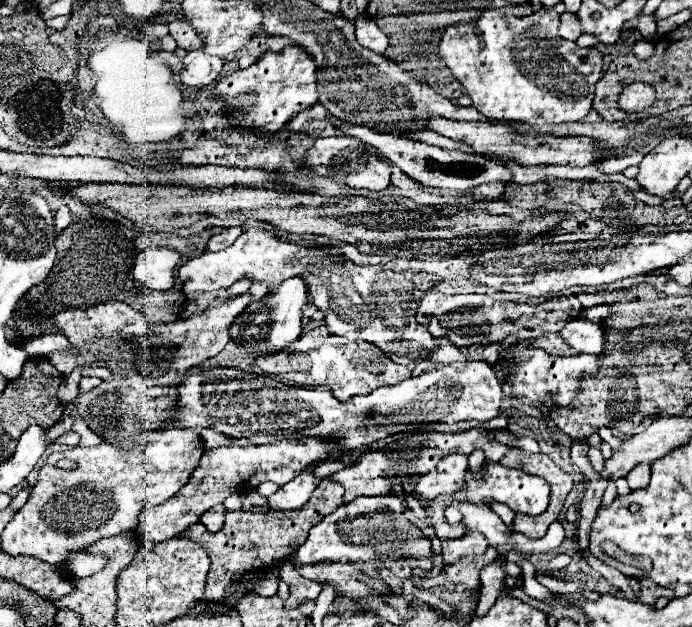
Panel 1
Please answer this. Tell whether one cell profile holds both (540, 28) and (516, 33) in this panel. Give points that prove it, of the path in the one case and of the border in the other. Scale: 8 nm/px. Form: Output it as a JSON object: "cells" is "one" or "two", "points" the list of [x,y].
{"cells":"one","points":[[527,34]]}

